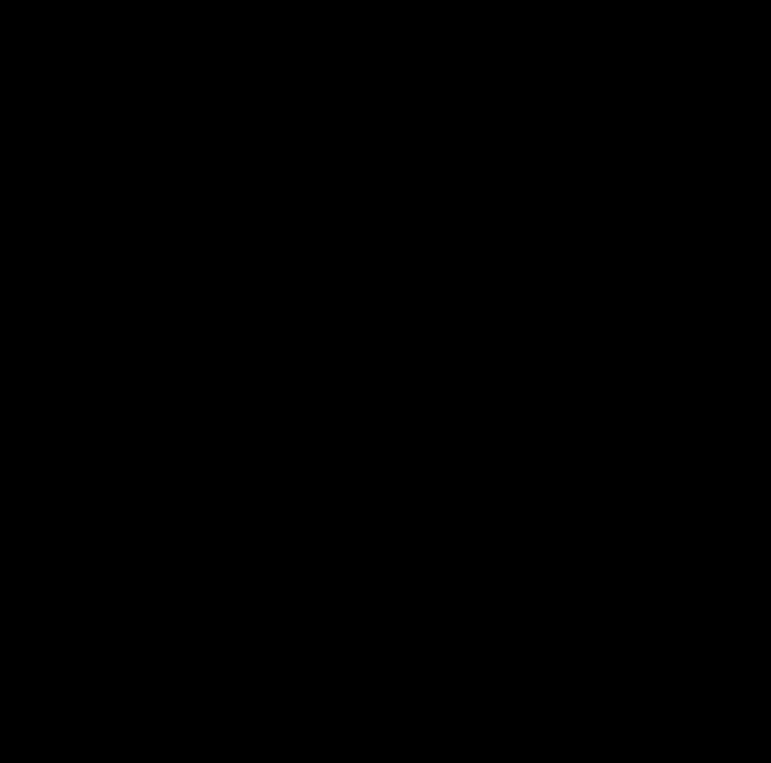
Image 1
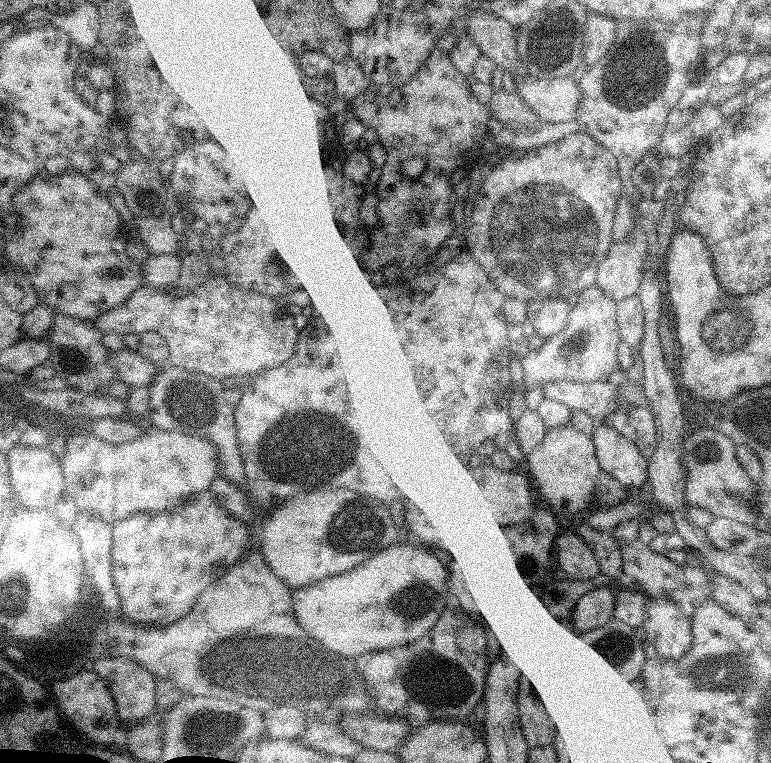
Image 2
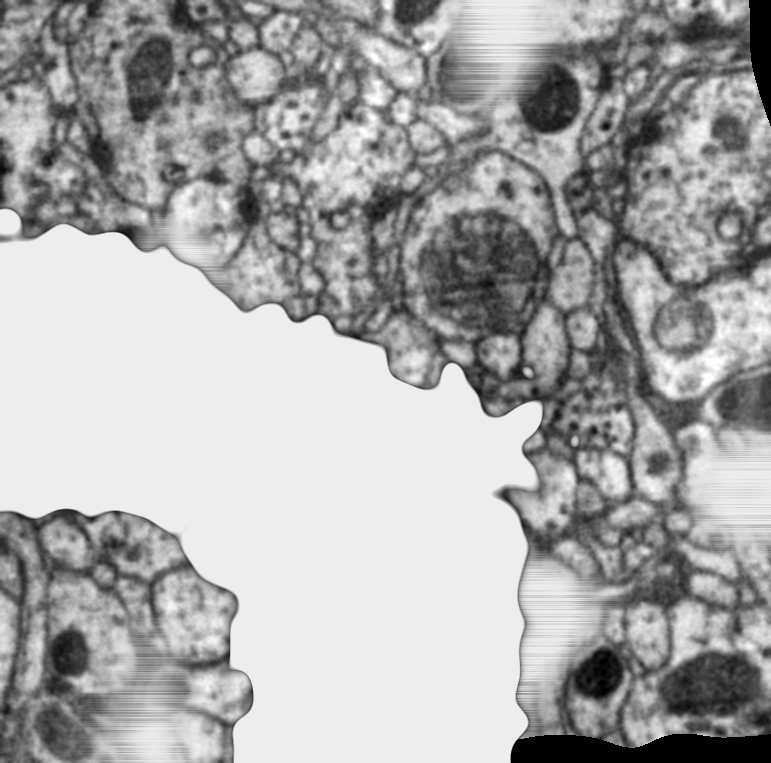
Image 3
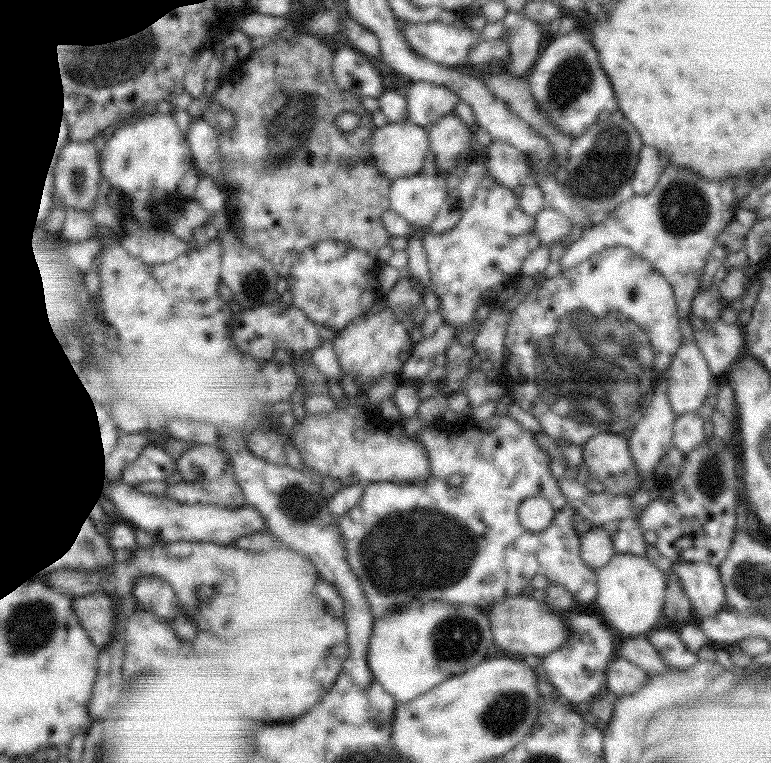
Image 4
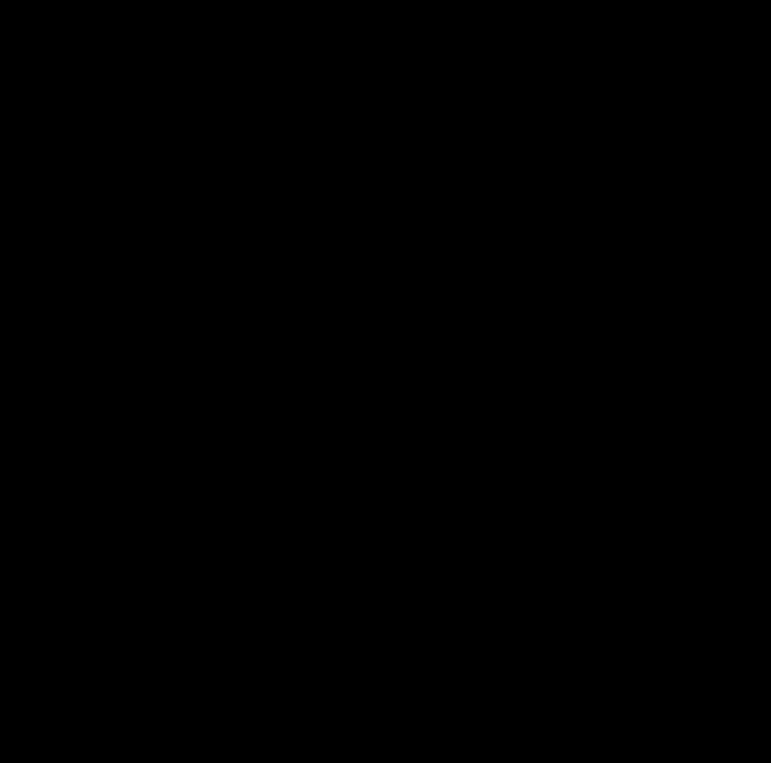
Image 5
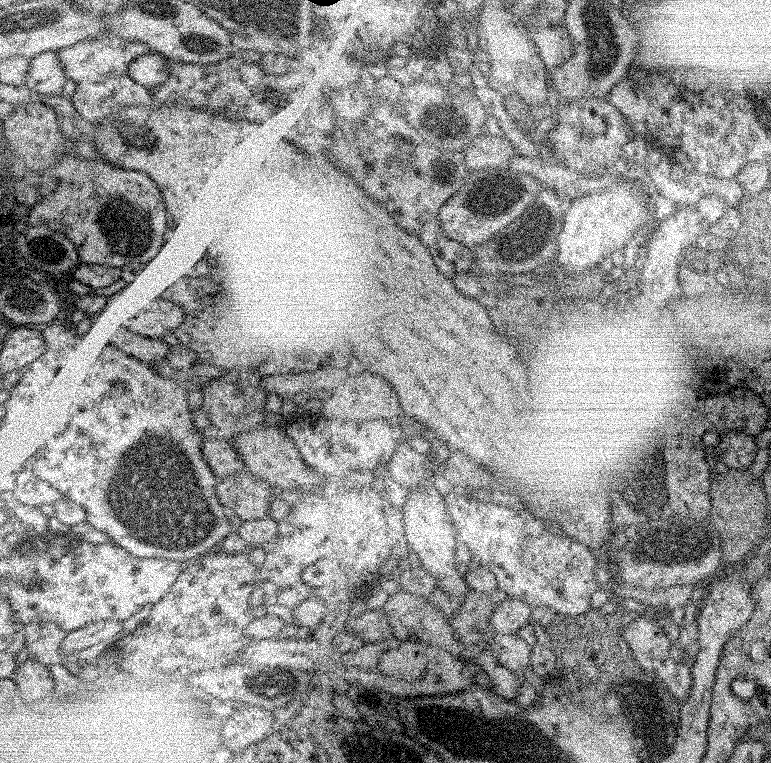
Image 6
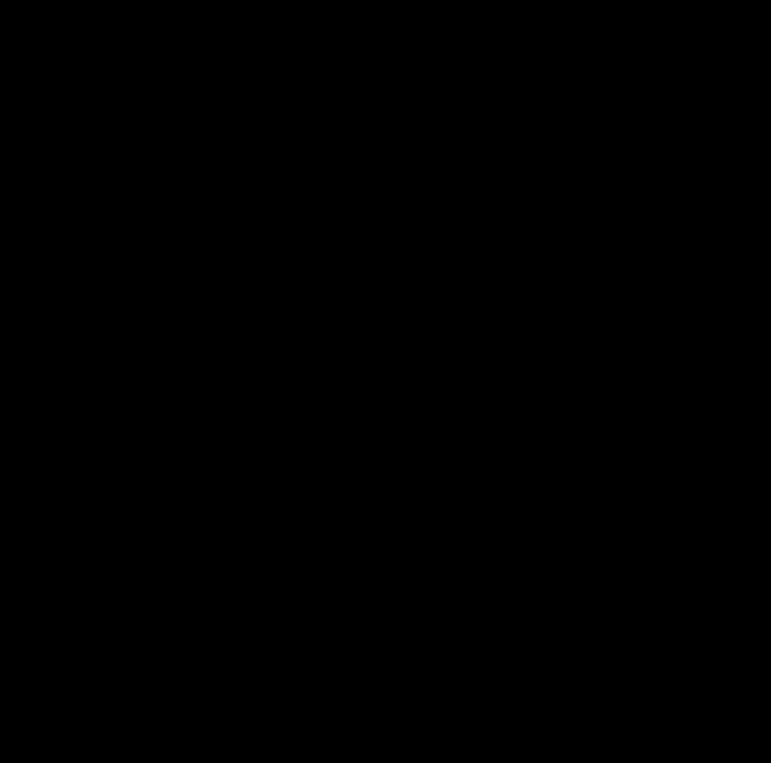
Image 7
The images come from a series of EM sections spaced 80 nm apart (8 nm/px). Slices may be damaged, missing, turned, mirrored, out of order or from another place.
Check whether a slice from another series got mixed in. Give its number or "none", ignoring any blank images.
6

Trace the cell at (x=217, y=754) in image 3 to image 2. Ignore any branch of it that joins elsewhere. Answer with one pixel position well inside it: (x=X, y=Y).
(x=133, y=689)

